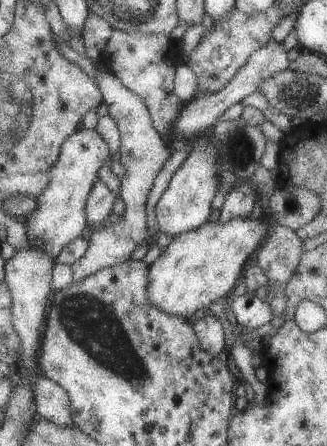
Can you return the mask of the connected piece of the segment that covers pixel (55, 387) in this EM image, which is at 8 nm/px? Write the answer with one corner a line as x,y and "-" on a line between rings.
45,376
37,378
34,401
39,418
49,419
60,427
75,426
70,394
57,381

